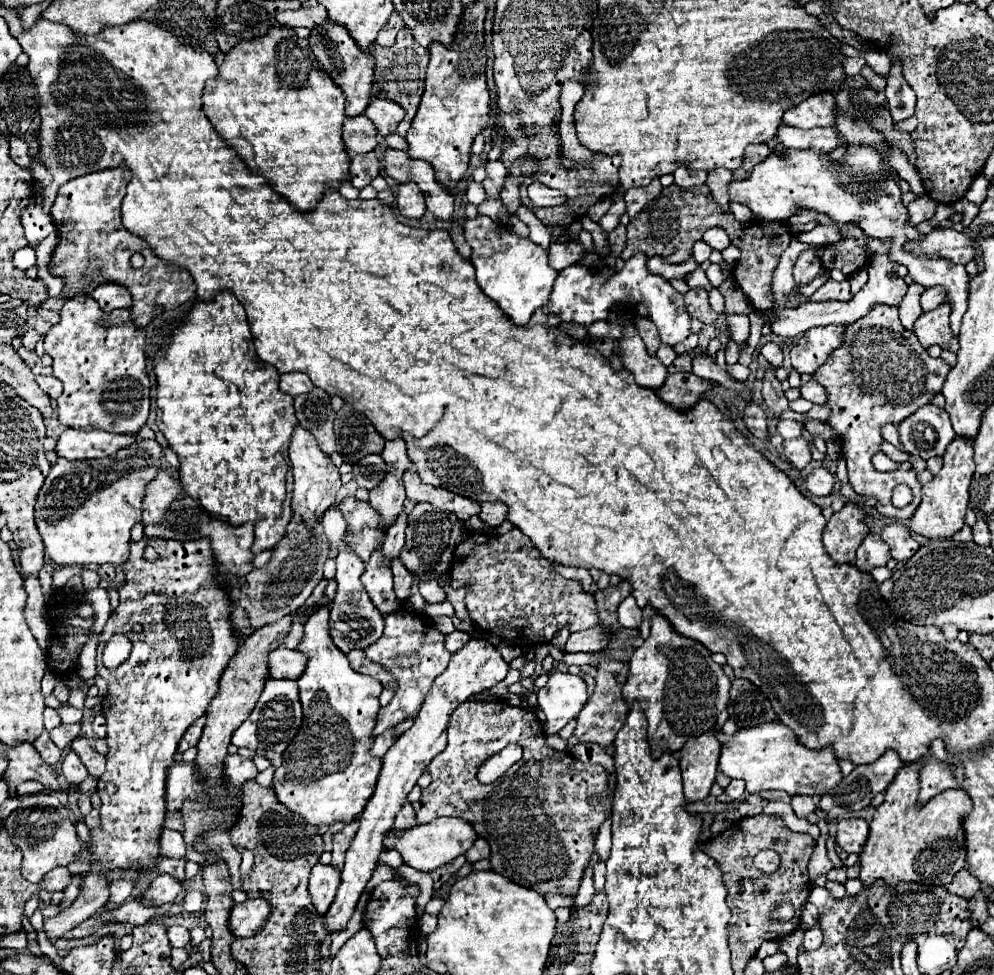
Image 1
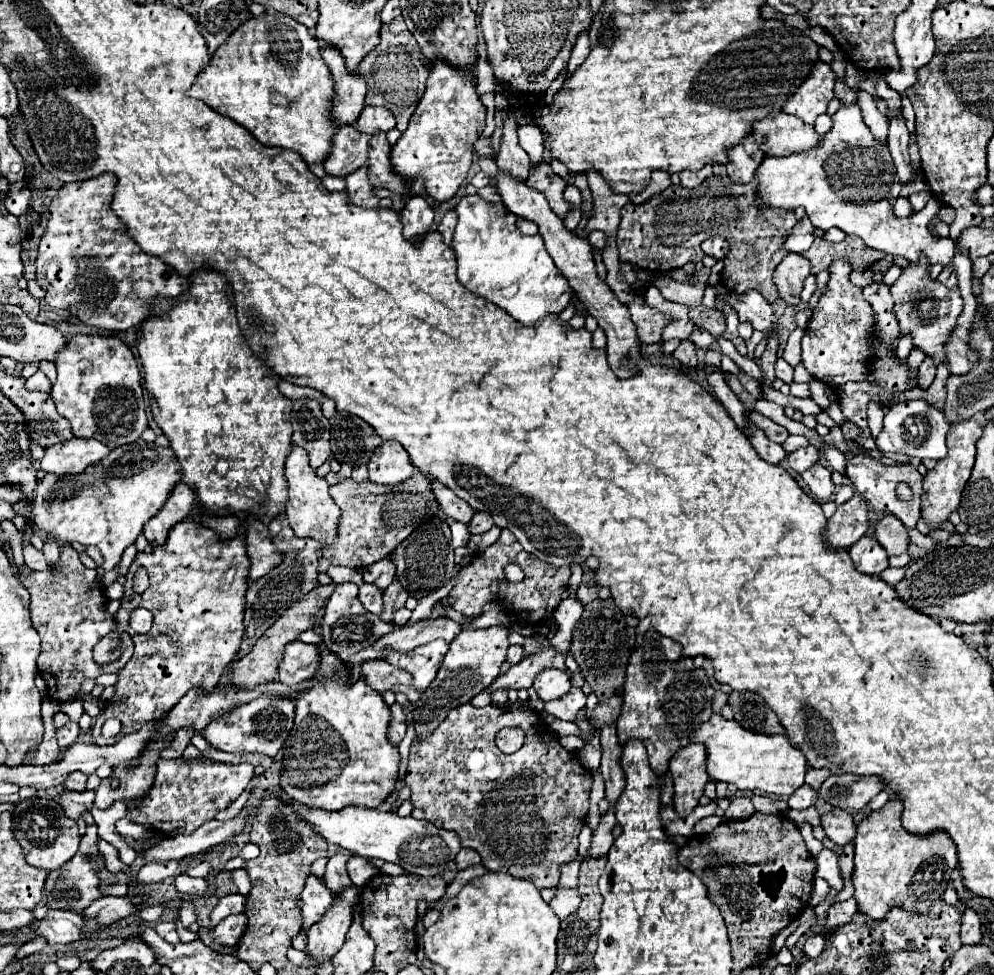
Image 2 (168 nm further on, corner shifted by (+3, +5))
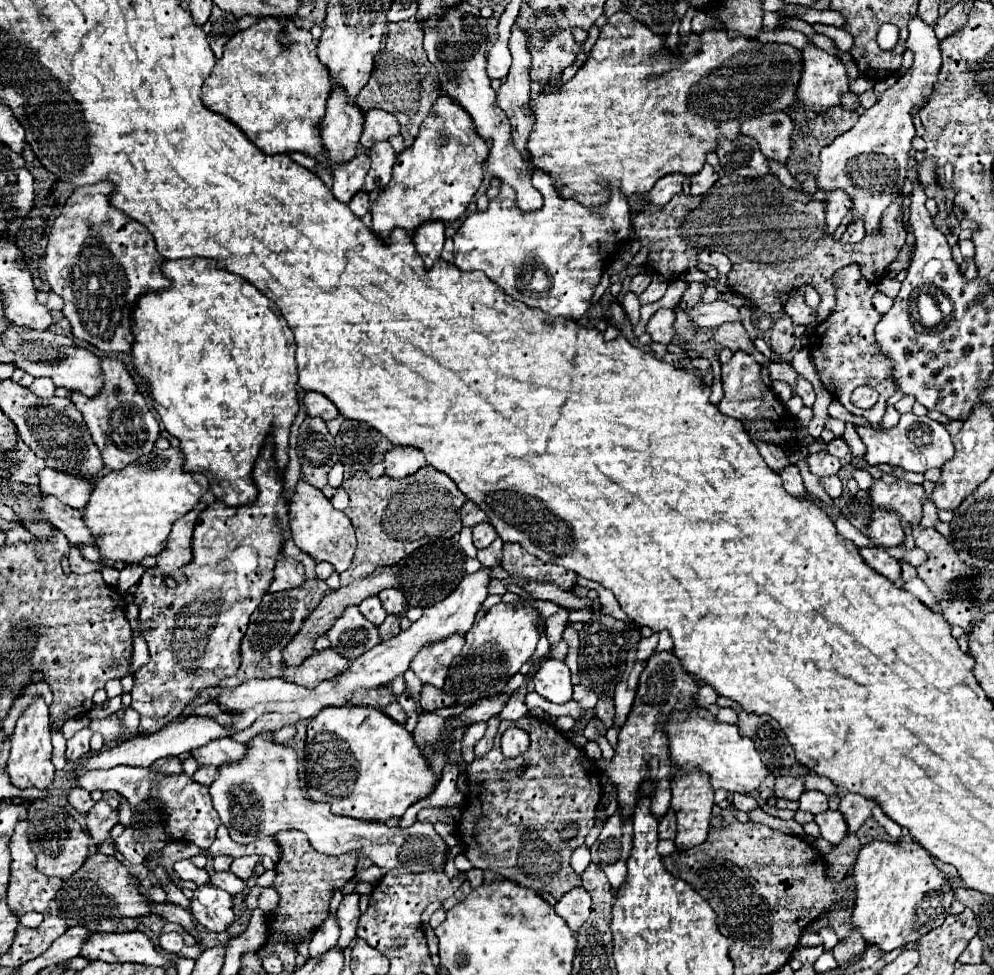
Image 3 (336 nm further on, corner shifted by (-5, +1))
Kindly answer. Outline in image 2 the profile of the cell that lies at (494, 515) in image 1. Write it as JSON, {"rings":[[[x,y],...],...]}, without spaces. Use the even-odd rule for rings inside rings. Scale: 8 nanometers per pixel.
{"rings":[[[478,511],[478,513],[472,517],[472,521],[468,523],[468,529],[470,529],[472,535],[482,535],[482,533],[490,531],[492,525],[494,525],[492,517],[490,517],[486,511]]]}

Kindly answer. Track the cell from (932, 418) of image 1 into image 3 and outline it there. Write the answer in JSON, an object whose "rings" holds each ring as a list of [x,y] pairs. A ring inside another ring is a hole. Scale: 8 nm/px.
{"rings":[[[904,413],[896,427],[890,427],[890,429],[884,429],[884,431],[858,427],[856,431],[858,431],[860,439],[864,441],[864,445],[868,447],[866,459],[868,459],[870,465],[886,463],[886,465],[892,465],[892,467],[898,465],[906,471],[924,473],[932,467],[942,467],[954,455],[954,445],[952,445],[952,437],[950,437],[948,429],[944,427],[944,423],[934,421],[928,415],[918,417],[914,413]]]}

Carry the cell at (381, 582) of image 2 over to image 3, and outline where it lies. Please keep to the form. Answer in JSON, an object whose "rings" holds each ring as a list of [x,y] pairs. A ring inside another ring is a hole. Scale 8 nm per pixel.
{"rings":[[[384,589],[378,593],[380,601],[382,601],[382,607],[388,611],[388,613],[400,613],[404,611],[406,607],[406,597],[402,595],[402,591],[398,589]]]}

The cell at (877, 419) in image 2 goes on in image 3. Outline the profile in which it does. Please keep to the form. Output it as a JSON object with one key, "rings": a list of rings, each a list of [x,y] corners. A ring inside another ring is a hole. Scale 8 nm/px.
{"rings":[[[858,263],[842,267],[832,279],[834,279],[834,289],[836,289],[836,307],[828,315],[828,319],[822,321],[816,327],[816,331],[810,335],[810,355],[812,355],[812,361],[816,363],[816,369],[820,373],[824,387],[850,413],[862,415],[874,427],[880,427],[880,421],[886,413],[886,401],[890,395],[896,393],[898,385],[892,375],[892,361],[880,351],[880,345],[874,337],[874,327],[882,317],[870,303],[872,295],[876,293],[876,287],[864,279]],[[858,385],[870,385],[880,393],[878,403],[870,411],[858,409],[850,401],[850,395]]]}

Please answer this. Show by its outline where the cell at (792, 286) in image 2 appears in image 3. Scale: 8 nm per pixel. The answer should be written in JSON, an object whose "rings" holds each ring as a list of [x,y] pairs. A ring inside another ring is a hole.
{"rings":[[[798,289],[790,293],[790,297],[784,305],[784,311],[786,311],[786,315],[792,317],[792,321],[796,325],[808,325],[816,317],[816,311],[808,309],[808,305],[804,303],[804,293]]]}

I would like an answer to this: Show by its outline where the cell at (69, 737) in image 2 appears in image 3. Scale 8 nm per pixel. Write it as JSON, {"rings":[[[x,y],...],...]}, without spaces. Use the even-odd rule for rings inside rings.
{"rings":[[[80,729],[74,737],[70,737],[66,743],[66,759],[76,761],[84,757],[90,751],[90,735],[92,735],[90,729]]]}

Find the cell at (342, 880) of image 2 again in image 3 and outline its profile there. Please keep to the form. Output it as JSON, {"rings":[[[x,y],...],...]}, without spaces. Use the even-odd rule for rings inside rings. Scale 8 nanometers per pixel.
{"rings":[[[346,893],[338,905],[338,925],[340,925],[340,939],[338,945],[342,949],[348,947],[350,939],[356,935],[356,927],[358,927],[358,919],[360,919],[360,911],[358,911],[358,901],[360,895],[358,893]]]}

